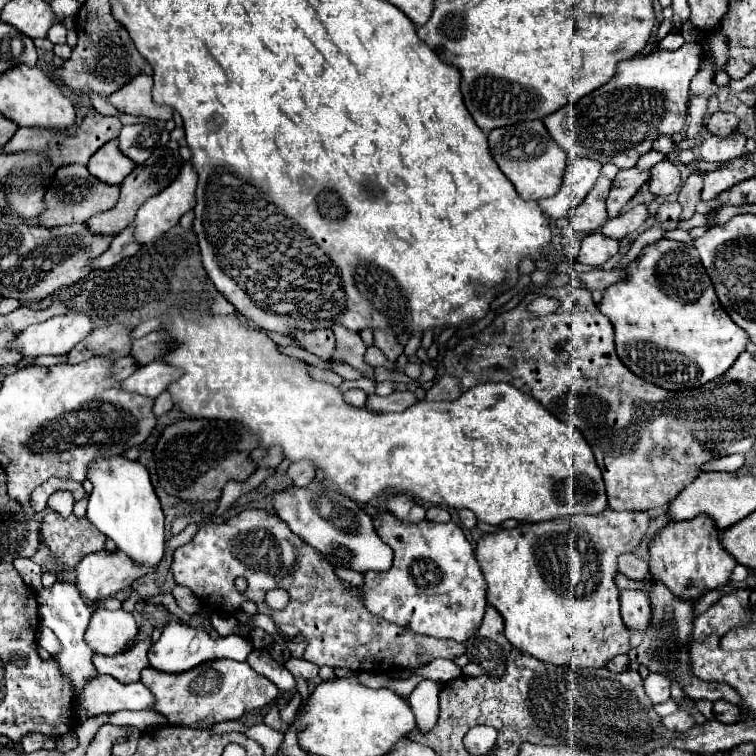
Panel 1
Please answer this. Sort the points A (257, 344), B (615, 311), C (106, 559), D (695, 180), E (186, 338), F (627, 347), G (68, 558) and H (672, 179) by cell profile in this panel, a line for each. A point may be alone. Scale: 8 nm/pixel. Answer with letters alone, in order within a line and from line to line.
A E
B F
C
D
G
H

